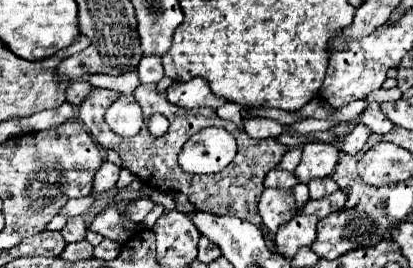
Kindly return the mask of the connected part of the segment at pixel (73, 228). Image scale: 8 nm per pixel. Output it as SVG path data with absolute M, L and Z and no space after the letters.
M70 217L66 227L60 231L60 235L64 237L66 243L74 243L74 241L82 241L84 239L84 231L86 231L84 217Z

